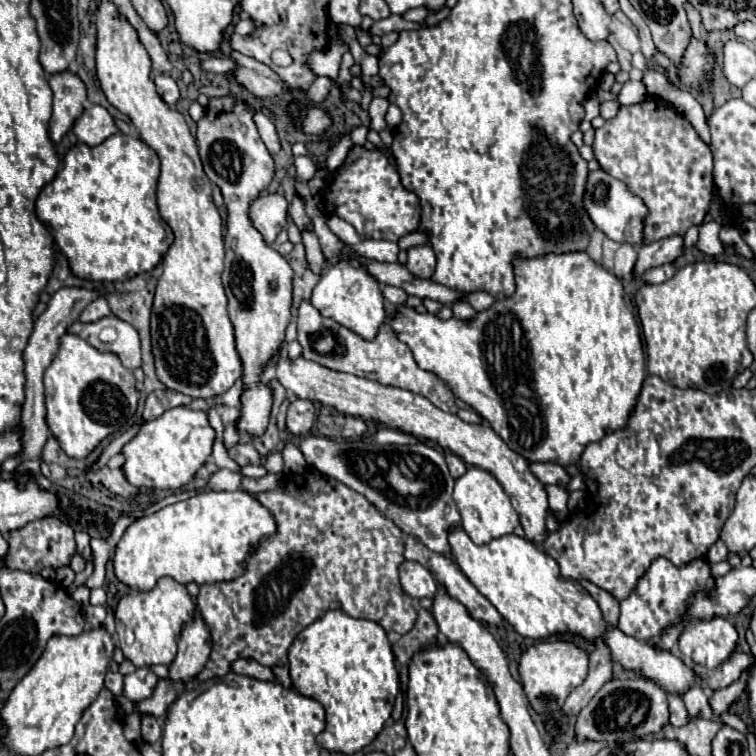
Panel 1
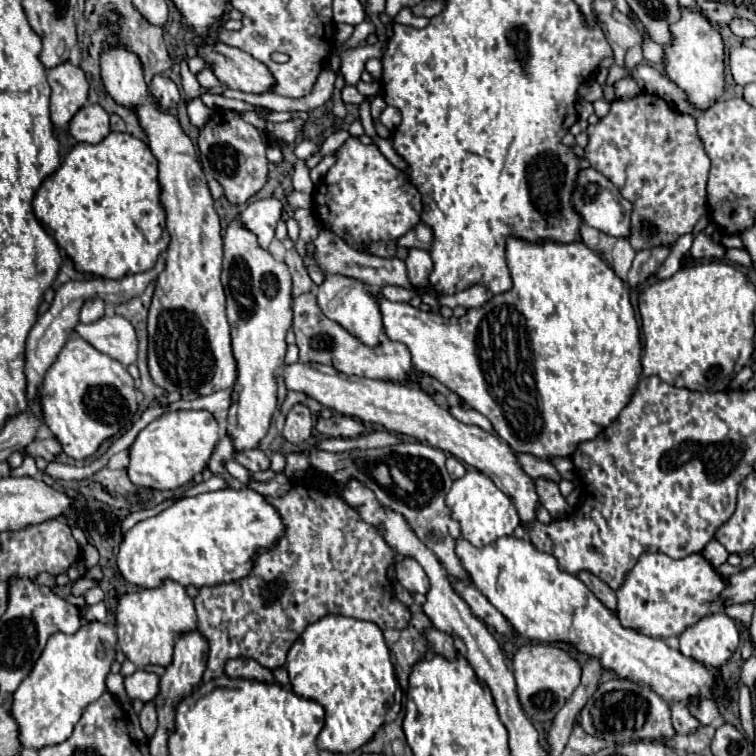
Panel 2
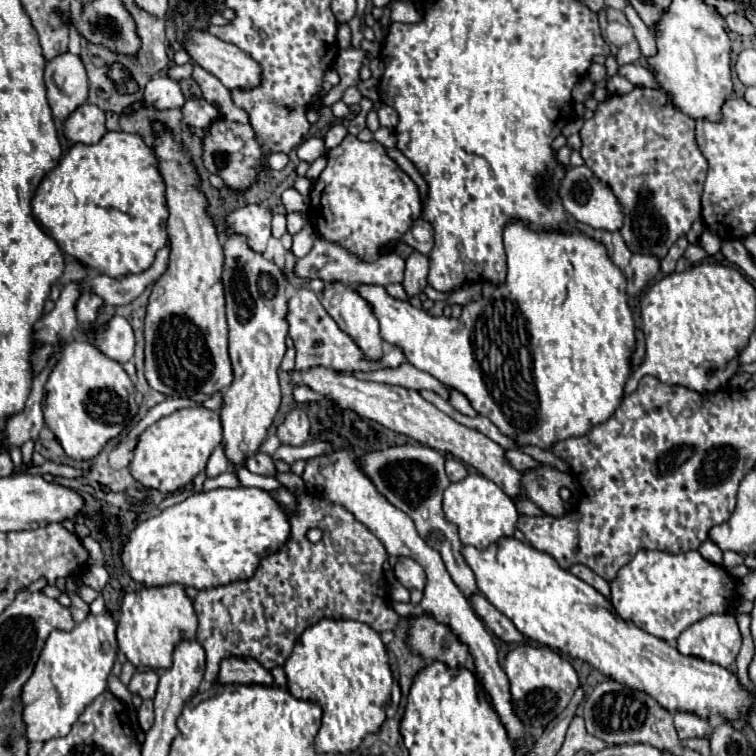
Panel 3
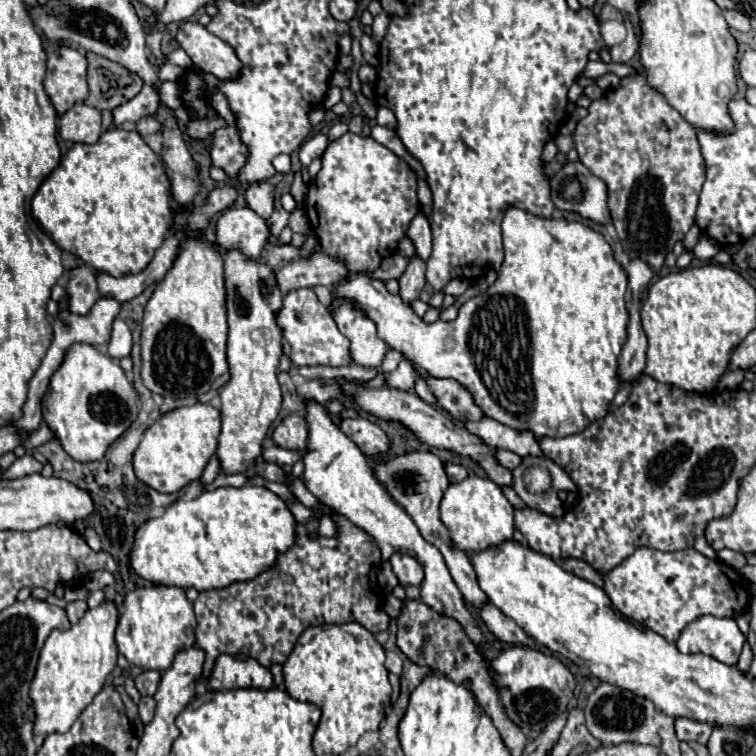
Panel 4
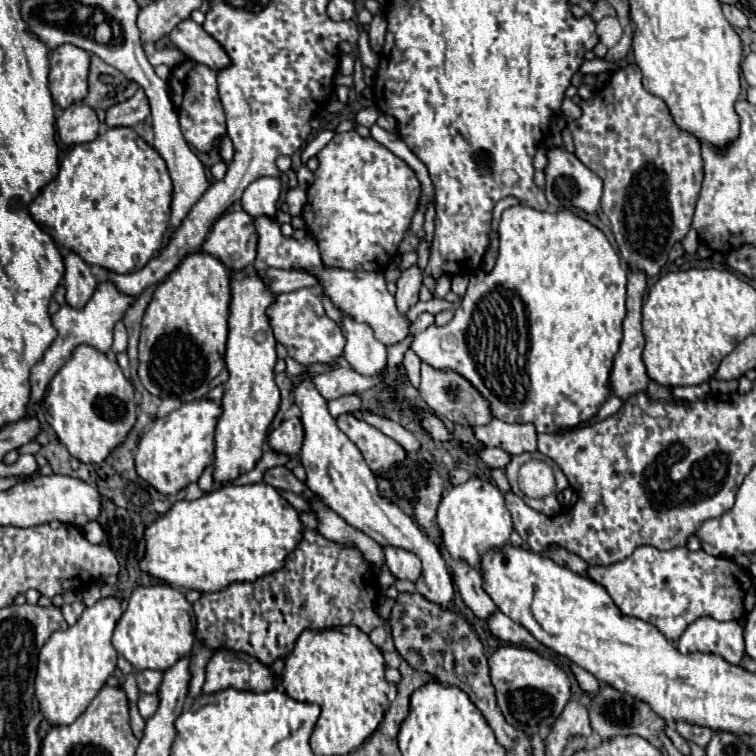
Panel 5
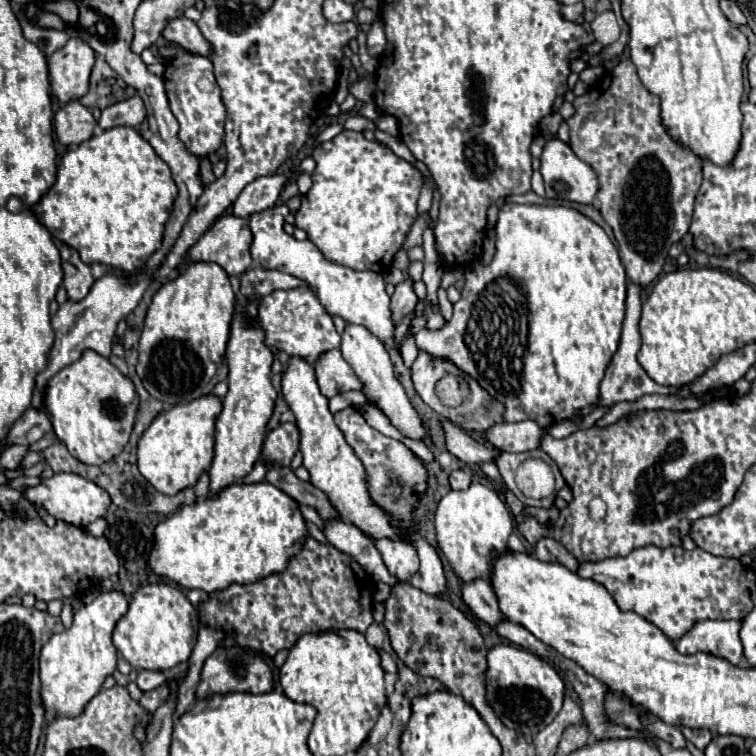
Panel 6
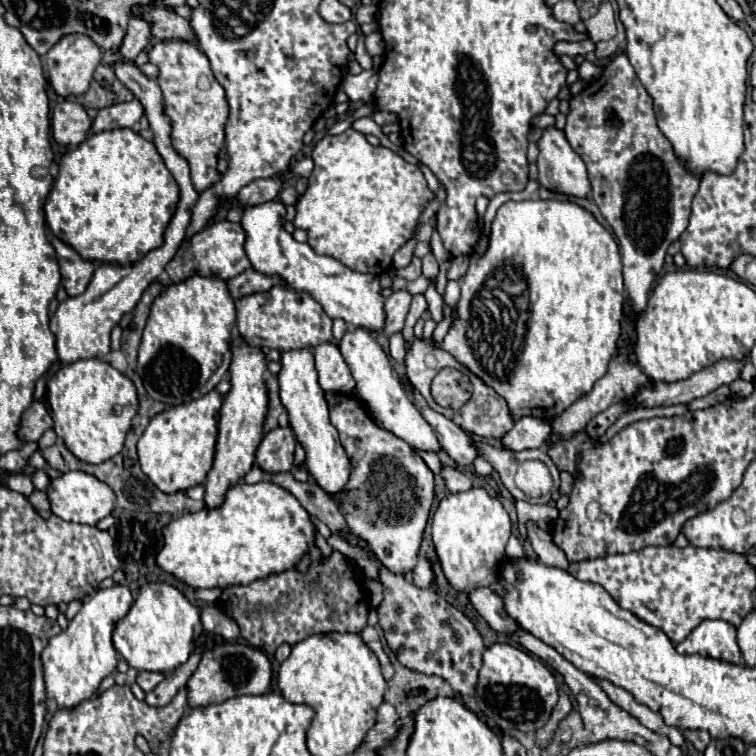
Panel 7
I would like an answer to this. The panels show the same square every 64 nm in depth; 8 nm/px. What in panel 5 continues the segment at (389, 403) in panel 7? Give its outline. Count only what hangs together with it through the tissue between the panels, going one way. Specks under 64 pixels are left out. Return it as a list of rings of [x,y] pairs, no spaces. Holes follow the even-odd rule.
[[[344,316],[342,334],[346,338],[344,358],[358,374],[378,376],[382,370],[386,370],[386,346],[374,338],[374,332],[368,324],[358,324],[352,318]]]

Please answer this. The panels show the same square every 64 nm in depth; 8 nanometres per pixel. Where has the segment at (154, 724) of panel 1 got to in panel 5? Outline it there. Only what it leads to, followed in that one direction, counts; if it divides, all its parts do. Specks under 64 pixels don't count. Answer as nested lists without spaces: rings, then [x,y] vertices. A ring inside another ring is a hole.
[[[142,694],[142,696],[140,696],[140,700],[138,700],[138,710],[140,710],[140,714],[142,714],[144,720],[148,720],[148,718],[156,712],[158,702],[160,702],[160,700],[156,698],[156,694]]]

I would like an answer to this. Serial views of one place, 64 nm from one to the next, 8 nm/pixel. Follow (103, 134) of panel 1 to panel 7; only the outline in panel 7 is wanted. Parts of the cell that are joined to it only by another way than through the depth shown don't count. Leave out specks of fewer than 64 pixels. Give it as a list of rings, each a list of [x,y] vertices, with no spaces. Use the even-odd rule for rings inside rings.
[[[62,100],[52,110],[52,136],[58,144],[78,146],[86,138],[90,126],[92,120],[84,106],[74,100]]]

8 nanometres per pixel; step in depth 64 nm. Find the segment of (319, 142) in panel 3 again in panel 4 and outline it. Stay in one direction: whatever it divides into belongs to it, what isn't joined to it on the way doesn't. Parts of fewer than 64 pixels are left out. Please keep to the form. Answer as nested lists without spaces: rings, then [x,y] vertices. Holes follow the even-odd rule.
[[[316,134],[314,138],[310,138],[308,142],[304,142],[300,146],[300,162],[302,162],[302,180],[304,180],[304,184],[308,184],[312,180],[312,176],[308,176],[306,168],[310,166],[310,162],[314,158],[322,156],[326,146],[328,146],[328,136],[326,134]]]

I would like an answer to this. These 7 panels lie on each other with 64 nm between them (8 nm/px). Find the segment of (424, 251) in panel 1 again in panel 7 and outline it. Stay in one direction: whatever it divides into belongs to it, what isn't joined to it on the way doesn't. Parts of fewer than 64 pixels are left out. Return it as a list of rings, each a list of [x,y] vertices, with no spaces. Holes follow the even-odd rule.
[[[398,290],[390,298],[386,298],[386,302],[384,302],[386,320],[384,320],[384,330],[382,330],[384,336],[390,338],[392,334],[396,334],[404,328],[404,320],[406,320],[408,308],[410,308],[410,300],[412,300],[412,294],[406,290]]]

